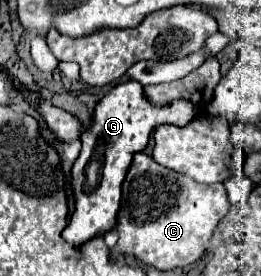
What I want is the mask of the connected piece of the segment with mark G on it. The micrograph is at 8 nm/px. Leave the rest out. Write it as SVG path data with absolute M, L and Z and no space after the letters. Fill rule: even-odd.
M127 80L117 84L109 94L105 94L91 116L91 126L81 134L81 154L73 164L73 190L75 190L75 212L69 226L63 230L63 238L81 246L89 238L109 232L117 222L117 210L121 202L121 184L131 166L133 154L141 152L153 128L161 124L185 126L197 116L197 104L189 100L173 100L171 104L157 106L149 102L143 84Z

